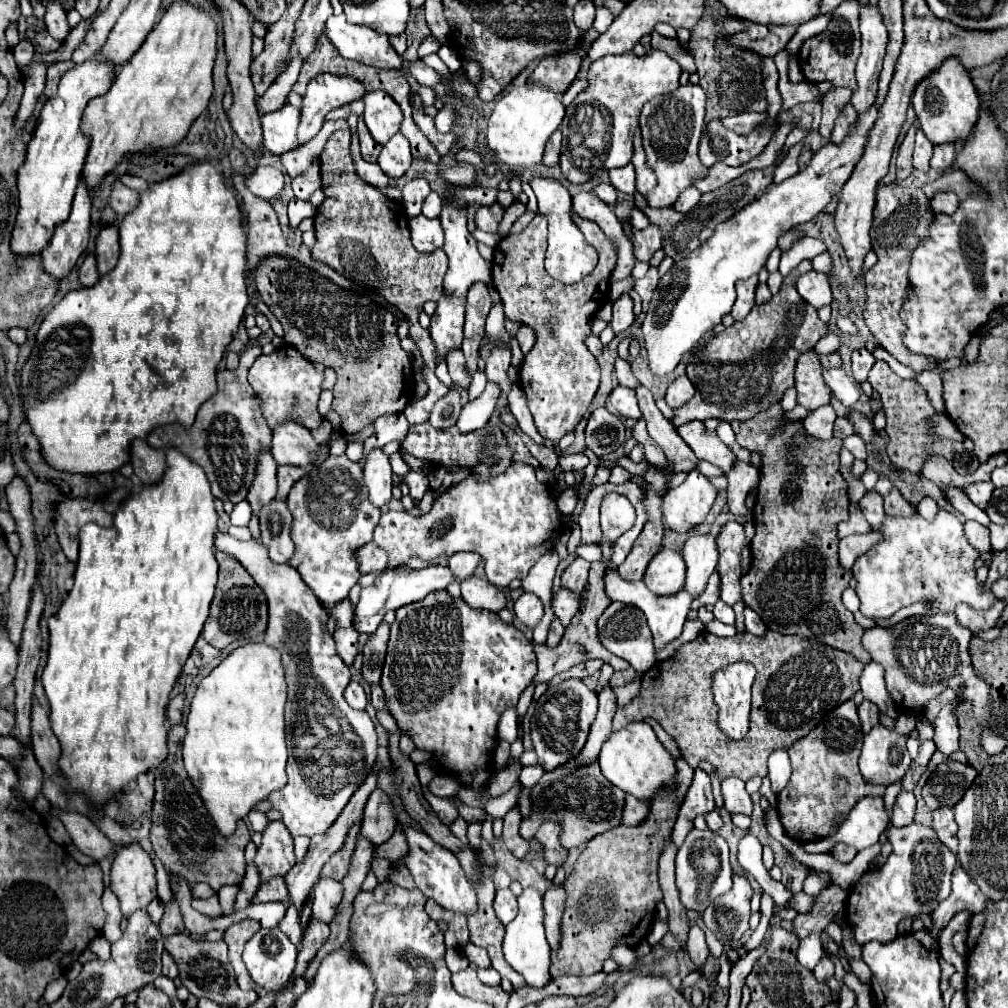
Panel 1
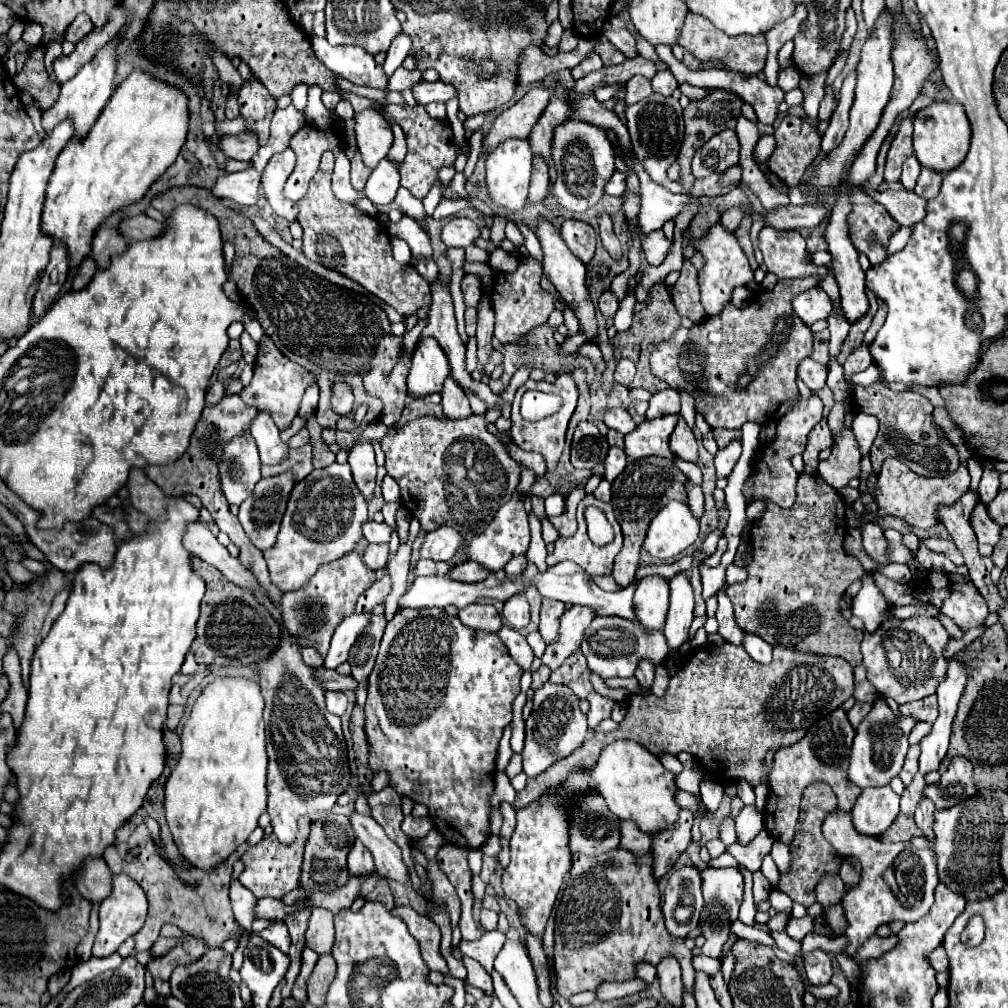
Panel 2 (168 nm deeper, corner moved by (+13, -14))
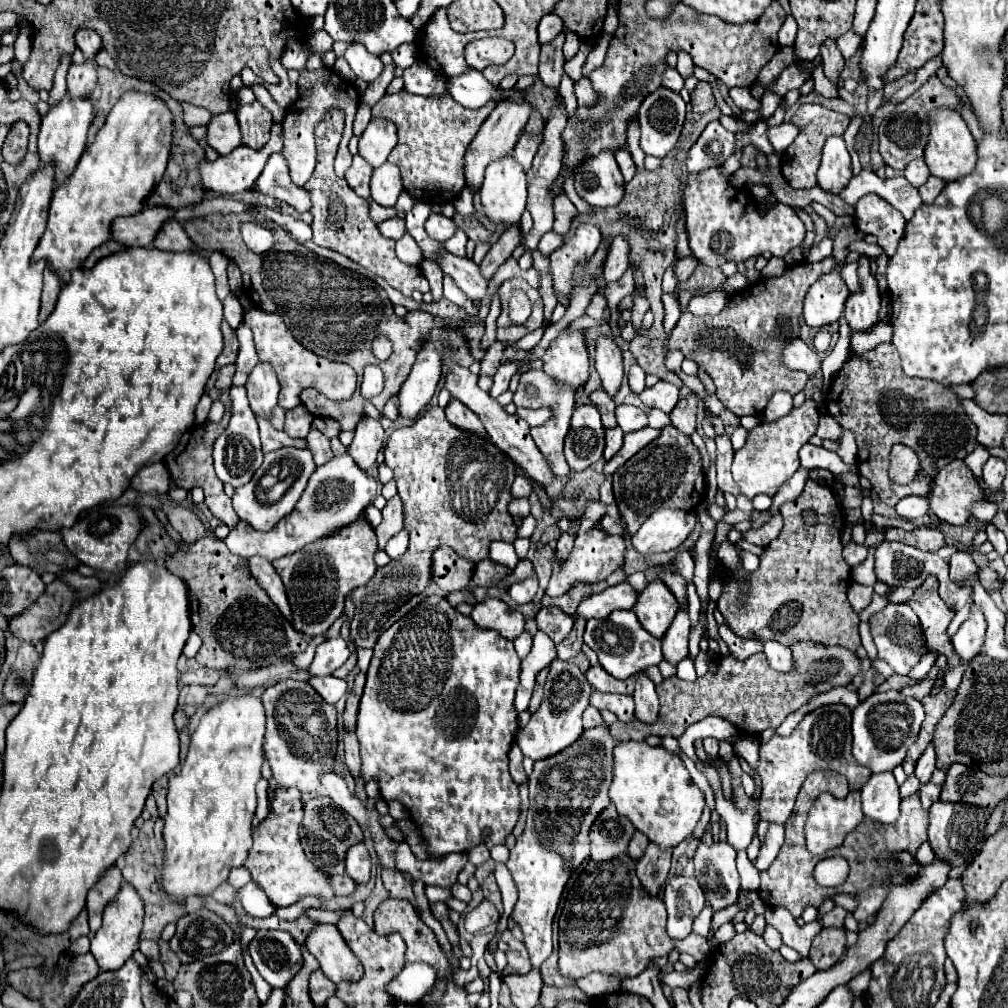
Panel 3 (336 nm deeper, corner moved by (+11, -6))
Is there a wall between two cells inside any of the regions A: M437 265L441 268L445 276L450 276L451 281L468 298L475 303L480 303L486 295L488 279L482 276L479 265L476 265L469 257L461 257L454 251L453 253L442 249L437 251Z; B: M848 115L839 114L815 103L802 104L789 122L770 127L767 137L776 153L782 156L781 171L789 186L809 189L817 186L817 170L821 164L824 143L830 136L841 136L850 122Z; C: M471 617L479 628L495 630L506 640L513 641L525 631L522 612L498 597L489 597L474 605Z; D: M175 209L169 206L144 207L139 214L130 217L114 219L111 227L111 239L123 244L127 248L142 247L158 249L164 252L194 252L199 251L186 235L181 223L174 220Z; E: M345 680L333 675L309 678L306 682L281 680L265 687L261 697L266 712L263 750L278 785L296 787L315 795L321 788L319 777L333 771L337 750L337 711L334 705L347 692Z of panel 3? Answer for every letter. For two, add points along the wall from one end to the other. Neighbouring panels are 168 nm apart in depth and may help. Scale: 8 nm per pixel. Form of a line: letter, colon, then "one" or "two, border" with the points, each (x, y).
A: one
B: two, border (790, 122), (796, 124), (799, 127), (799, 131), (783, 156)
C: one
D: two, border (172, 217), (159, 229), (153, 239), (152, 247)
E: two, border (308, 681), (307, 683), (327, 703), (333, 705)

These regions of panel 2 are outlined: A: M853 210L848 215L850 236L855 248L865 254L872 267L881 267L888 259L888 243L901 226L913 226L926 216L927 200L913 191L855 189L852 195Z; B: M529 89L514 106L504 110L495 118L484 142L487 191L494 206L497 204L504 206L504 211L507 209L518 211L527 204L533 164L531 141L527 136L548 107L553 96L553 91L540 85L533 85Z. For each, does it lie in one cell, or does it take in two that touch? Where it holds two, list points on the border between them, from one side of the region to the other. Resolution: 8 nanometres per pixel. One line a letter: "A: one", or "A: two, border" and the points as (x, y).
A: two, border (864, 191), (875, 199), (900, 226)
B: two, border (526, 137), (509, 136), (495, 145), (486, 154)

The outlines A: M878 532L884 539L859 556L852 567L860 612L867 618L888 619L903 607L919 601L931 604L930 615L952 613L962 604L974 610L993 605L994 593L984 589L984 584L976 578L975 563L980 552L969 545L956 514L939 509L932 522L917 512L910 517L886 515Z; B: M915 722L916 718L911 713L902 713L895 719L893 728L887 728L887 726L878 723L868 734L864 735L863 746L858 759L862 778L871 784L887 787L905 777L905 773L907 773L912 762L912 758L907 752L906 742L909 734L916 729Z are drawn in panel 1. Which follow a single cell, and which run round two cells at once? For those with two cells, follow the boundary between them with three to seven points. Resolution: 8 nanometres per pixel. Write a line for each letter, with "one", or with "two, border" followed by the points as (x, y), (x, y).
A: one
B: one

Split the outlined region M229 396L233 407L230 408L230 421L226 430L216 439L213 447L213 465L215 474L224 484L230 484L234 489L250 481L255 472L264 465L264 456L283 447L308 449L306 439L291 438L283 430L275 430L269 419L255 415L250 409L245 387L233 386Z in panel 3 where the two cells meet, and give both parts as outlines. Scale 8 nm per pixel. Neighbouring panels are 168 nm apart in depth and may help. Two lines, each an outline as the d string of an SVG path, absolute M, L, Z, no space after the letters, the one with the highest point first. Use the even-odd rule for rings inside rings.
M233 386L229 396L233 407L230 408L230 421L226 430L216 439L213 447L213 465L215 474L224 484L230 484L234 489L250 481L255 472L264 465L264 455L259 438L259 427L254 412L250 409L245 387Z
M255 415L255 418L257 418L261 449L264 456L273 452L273 450L288 446L308 449L306 439L291 438L283 430L275 430L266 417Z

